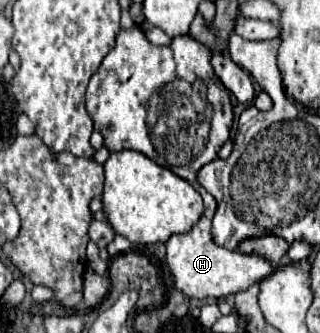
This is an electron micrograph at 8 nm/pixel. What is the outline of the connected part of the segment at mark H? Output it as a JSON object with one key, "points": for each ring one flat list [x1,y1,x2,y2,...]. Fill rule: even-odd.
{"points":[[205,215,191,227,191,231,183,235,173,235,167,241,167,265,175,279,175,287,195,299,207,299,207,297,219,299,235,295,237,291,261,283,263,279,273,275,275,269,281,267,281,263,271,263,269,259,257,253,245,255,217,245,211,235,211,219,207,219]]}

